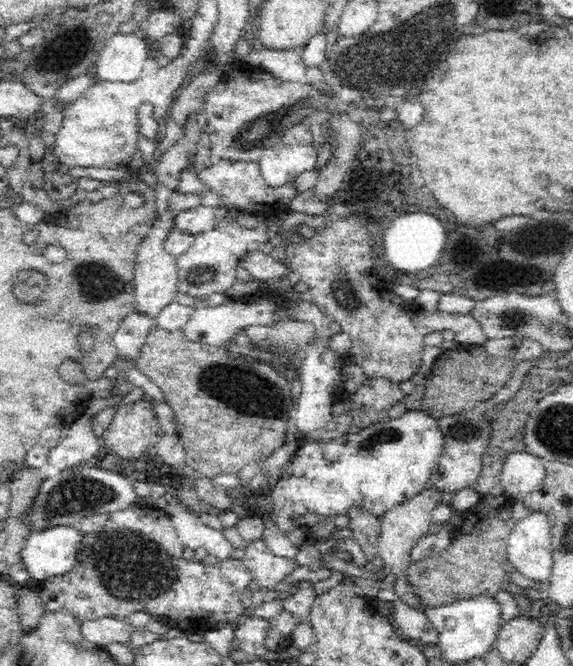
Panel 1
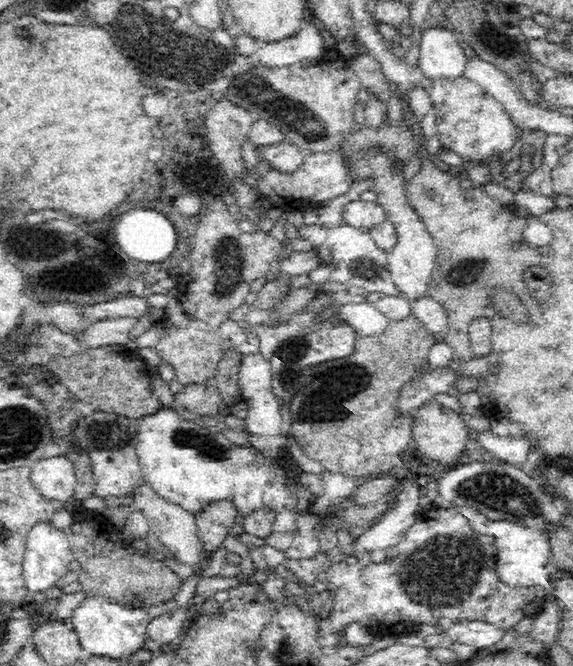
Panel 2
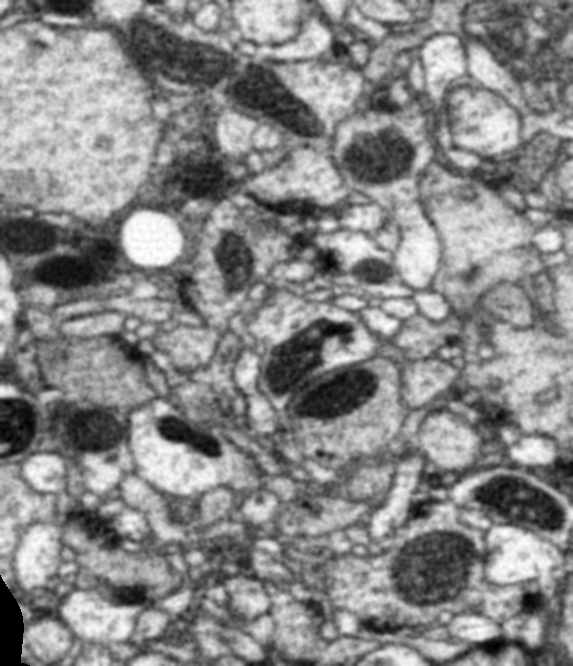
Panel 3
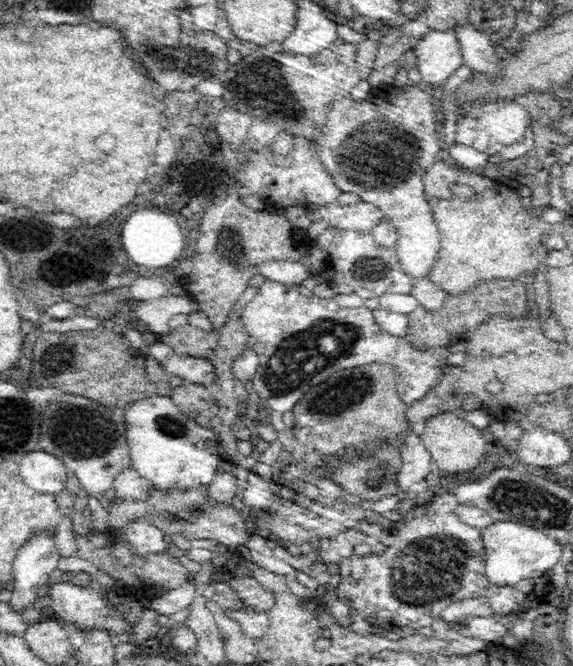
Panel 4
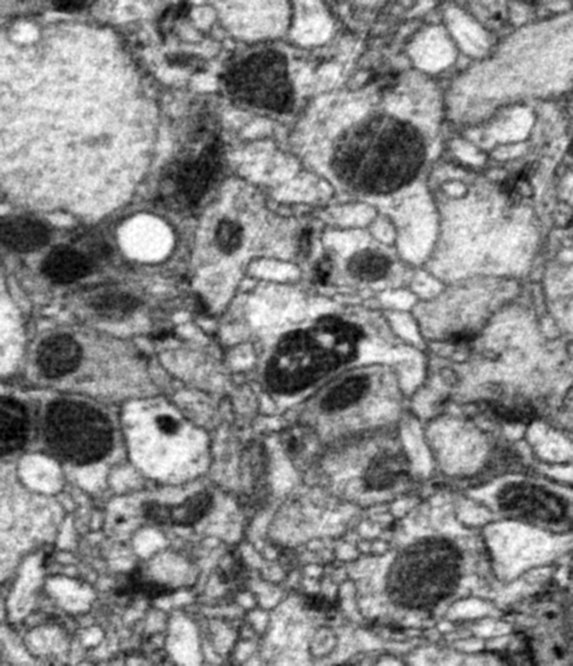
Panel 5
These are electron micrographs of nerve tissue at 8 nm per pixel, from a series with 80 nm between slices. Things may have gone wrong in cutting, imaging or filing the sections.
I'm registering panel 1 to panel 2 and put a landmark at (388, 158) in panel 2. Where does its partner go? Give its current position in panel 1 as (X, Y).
(178, 163)

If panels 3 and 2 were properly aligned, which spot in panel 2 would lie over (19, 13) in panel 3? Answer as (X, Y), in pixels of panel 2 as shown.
(13, 8)

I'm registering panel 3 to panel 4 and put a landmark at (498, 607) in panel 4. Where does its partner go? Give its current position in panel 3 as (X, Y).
(498, 607)

